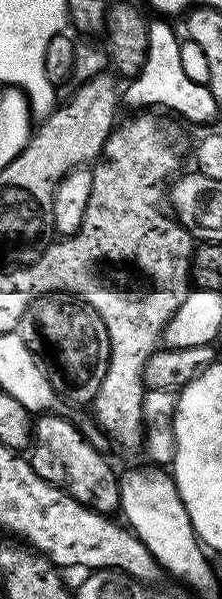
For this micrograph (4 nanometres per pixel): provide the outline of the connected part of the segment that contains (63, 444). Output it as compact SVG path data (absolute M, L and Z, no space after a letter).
M41 413L36 416L31 450L27 455L29 464L39 477L43 477L43 481L60 487L84 507L90 507L100 515L112 516L121 506L121 480L118 472L113 472L104 453L71 420L57 414Z

